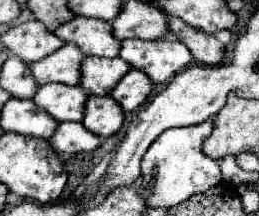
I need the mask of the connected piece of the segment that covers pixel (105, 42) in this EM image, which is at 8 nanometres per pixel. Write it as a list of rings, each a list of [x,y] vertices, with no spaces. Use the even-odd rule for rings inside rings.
[[[74,17],[54,33],[68,43],[76,43],[82,53],[98,57],[118,57],[122,41],[114,37],[112,25],[94,17]]]

